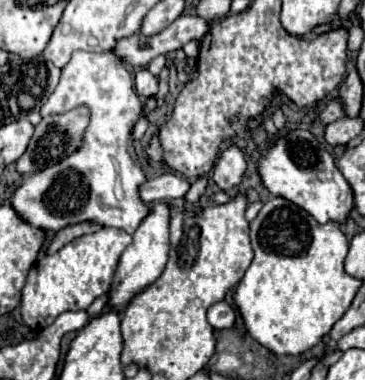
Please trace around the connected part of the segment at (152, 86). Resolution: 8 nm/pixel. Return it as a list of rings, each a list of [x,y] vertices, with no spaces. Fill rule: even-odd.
[[[143,68],[135,74],[135,88],[143,100],[151,98],[157,94],[157,78],[147,68]]]

